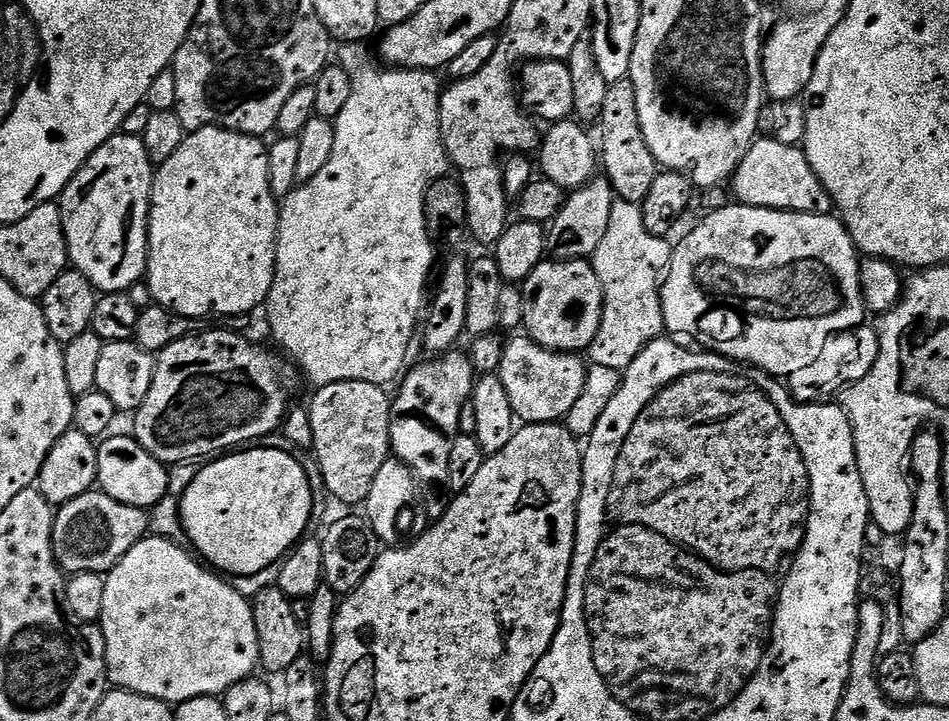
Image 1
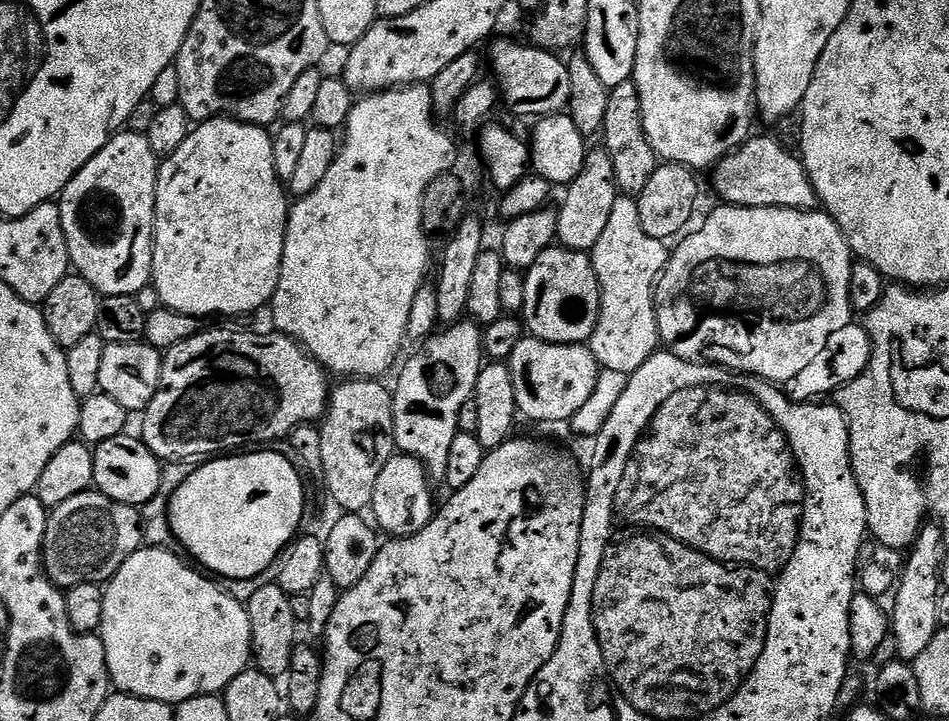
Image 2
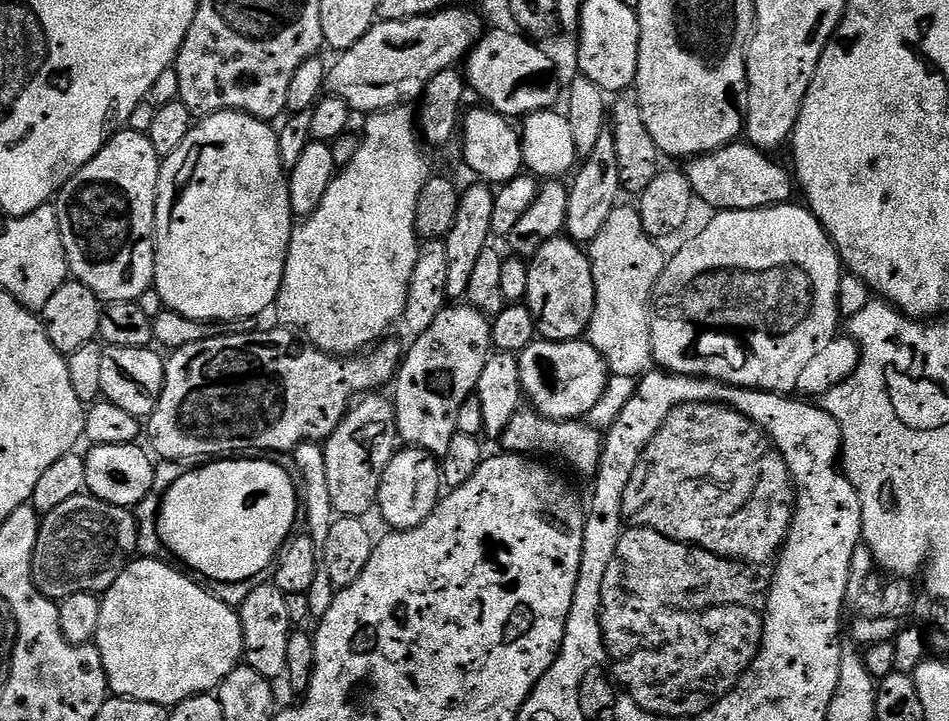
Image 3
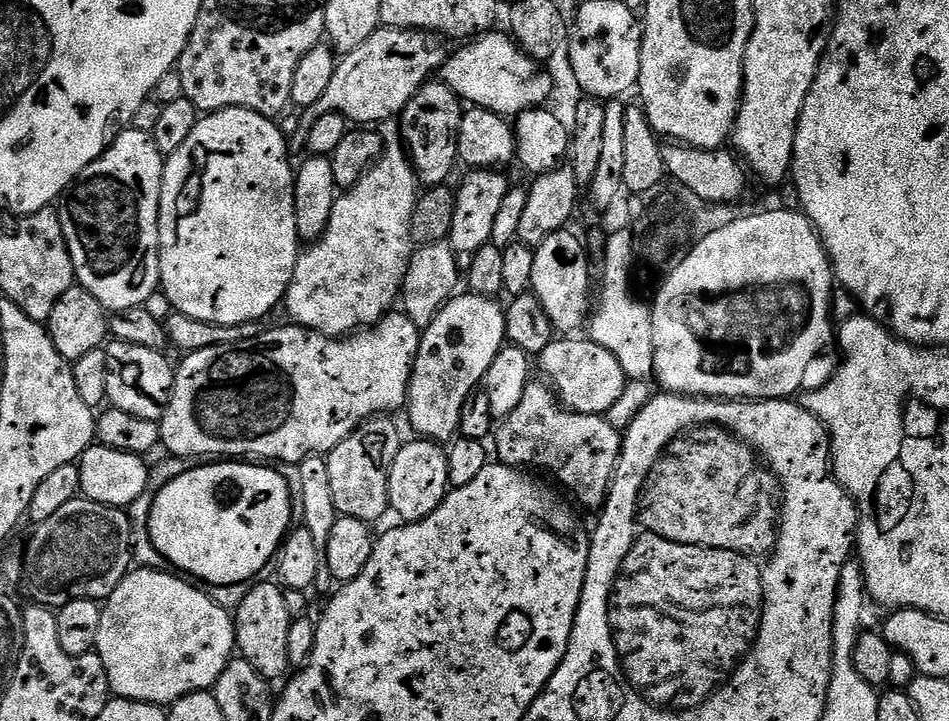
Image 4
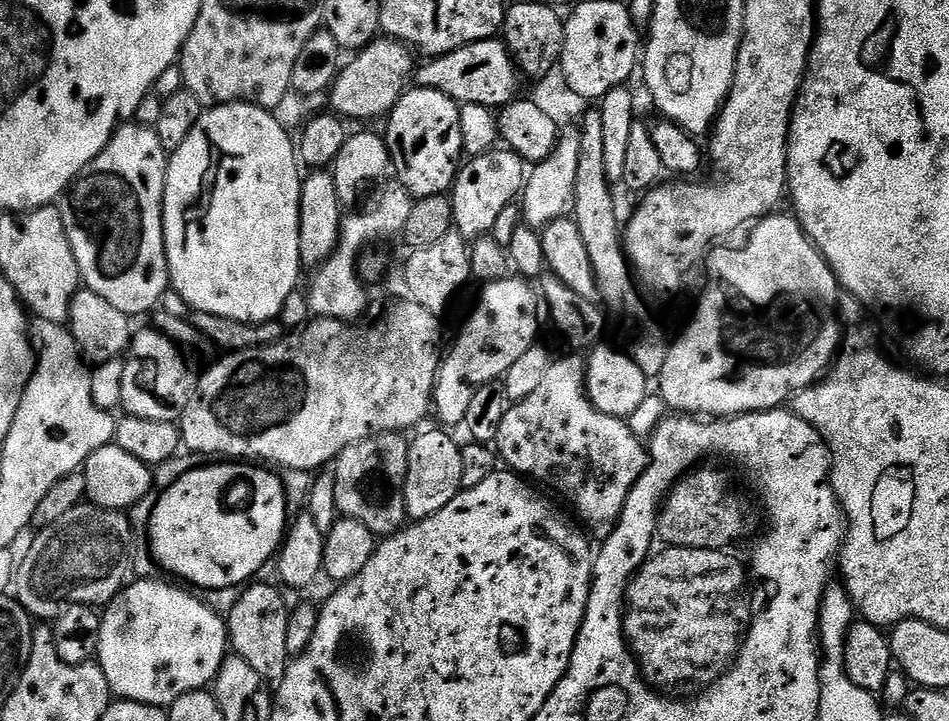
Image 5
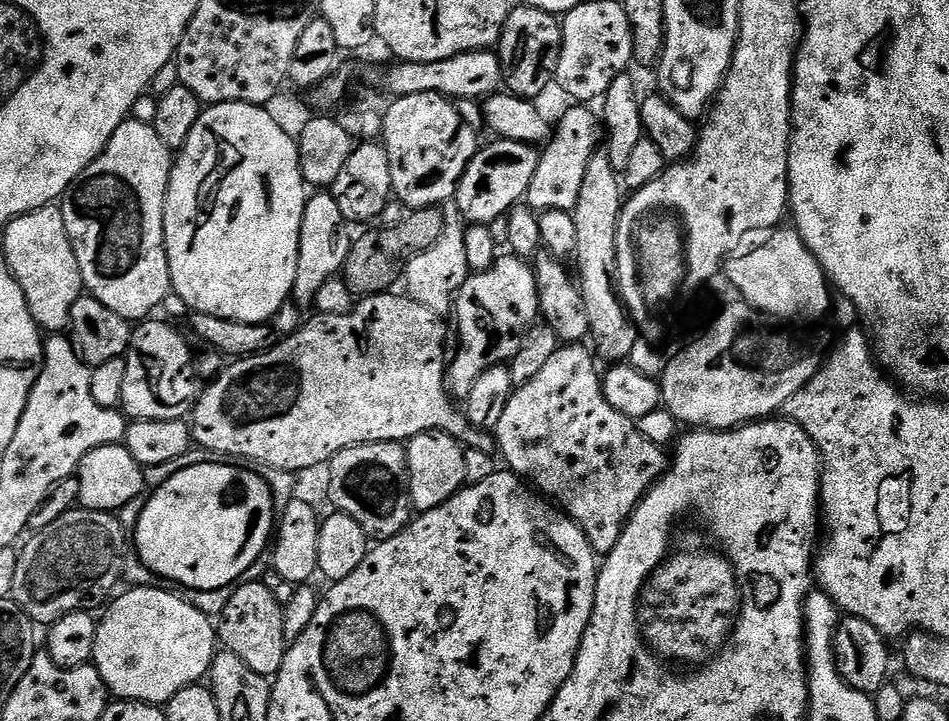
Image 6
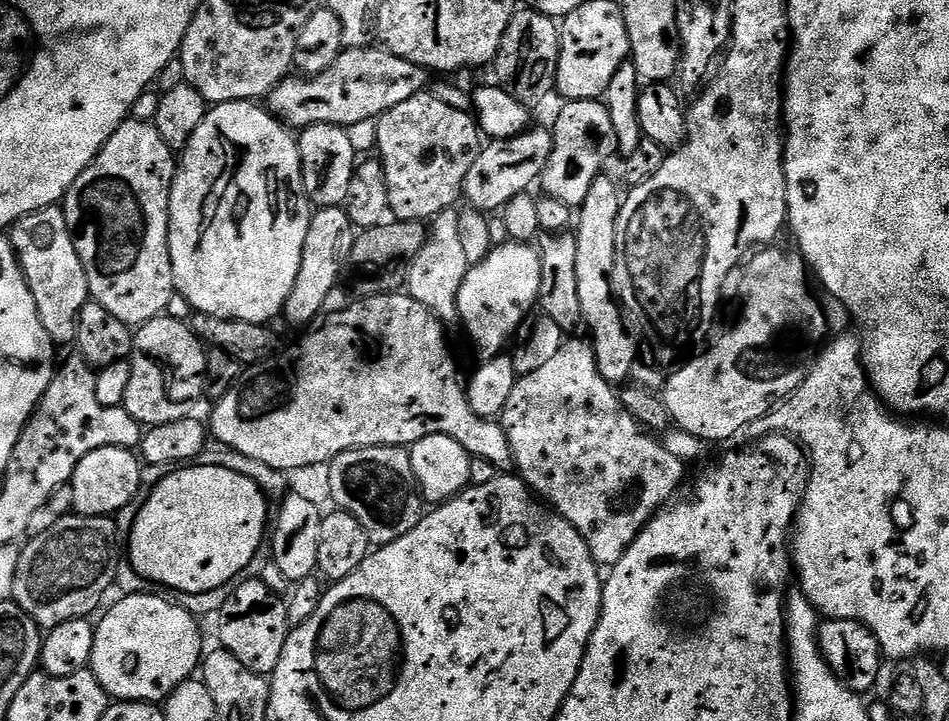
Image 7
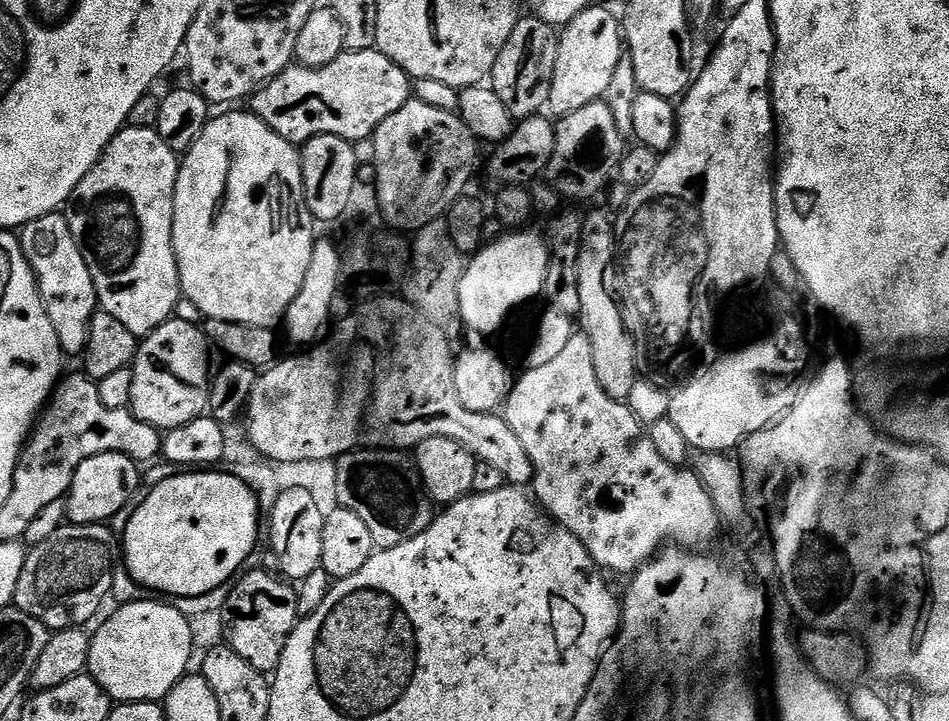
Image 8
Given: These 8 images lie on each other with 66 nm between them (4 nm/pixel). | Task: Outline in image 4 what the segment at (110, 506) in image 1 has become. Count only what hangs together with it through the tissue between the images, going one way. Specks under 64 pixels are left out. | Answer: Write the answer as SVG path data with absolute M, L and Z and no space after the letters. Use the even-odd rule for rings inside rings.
M77 498L66 502L66 506L62 506L62 510L52 515L51 518L46 518L46 522L35 525L34 531L36 533L32 536L32 541L28 544L28 549L22 552L22 581L24 580L24 588L28 591L28 600L34 604L40 604L44 608L58 610L62 606L66 606L75 600L94 600L103 602L108 599L110 593L123 582L125 576L128 575L130 569L133 567L133 540L131 534L131 522L129 520L129 513L122 508L111 508L105 504L99 504L93 500L86 500Z

